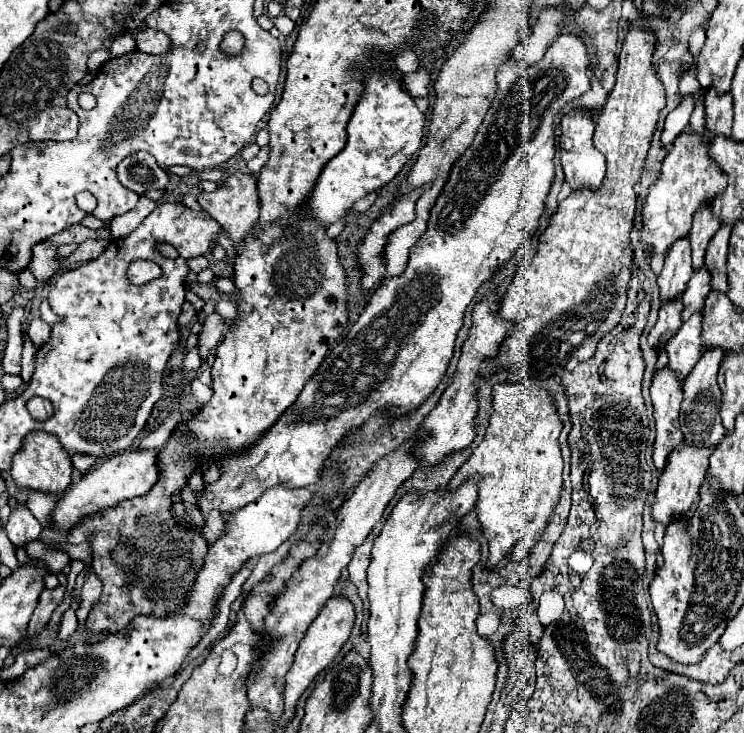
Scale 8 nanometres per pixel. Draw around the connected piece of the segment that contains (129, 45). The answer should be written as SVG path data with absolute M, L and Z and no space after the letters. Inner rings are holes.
M124 33L120 35L120 39L112 41L112 49L110 49L110 55L112 57L118 57L118 55L126 55L128 51L134 51L136 49L136 43L132 39L130 33Z

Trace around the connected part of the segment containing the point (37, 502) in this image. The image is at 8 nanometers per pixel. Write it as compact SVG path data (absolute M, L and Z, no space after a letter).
M28 493L26 505L40 525L48 525L48 513L52 513L52 505L56 505L58 499L60 497L44 497L44 493Z

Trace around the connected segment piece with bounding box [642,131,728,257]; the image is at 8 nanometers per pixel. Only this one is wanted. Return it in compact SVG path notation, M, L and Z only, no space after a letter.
M704 131L702 137L698 133L694 133L694 135L682 133L676 137L672 151L668 153L668 157L662 163L658 181L648 187L646 197L644 197L642 243L652 247L652 249L646 249L648 253L656 251L666 257L666 253L674 245L674 241L678 241L690 233L694 213L702 205L712 203L716 199L716 195L720 195L724 191L728 177L708 157L708 145L712 139L714 137L708 137L708 131Z

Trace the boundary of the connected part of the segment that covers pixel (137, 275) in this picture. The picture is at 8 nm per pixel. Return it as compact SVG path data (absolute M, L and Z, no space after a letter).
M138 259L138 261L132 261L130 267L128 267L128 279L134 283L134 285L144 285L144 283L150 283L154 281L156 277L162 275L162 269L152 263L152 261L144 261L144 259Z

